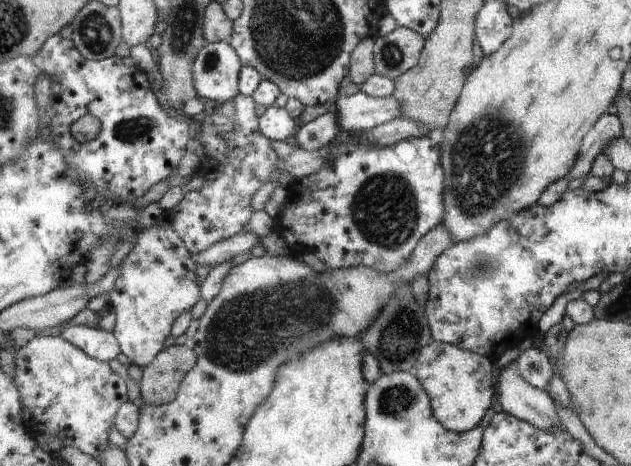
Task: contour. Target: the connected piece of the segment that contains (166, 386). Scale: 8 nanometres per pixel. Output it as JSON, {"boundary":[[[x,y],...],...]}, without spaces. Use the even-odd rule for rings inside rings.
{"boundary":[[[173,345],[163,348],[151,365],[145,367],[141,392],[144,402],[160,406],[178,396],[179,386],[188,372],[198,364],[192,345]]]}

